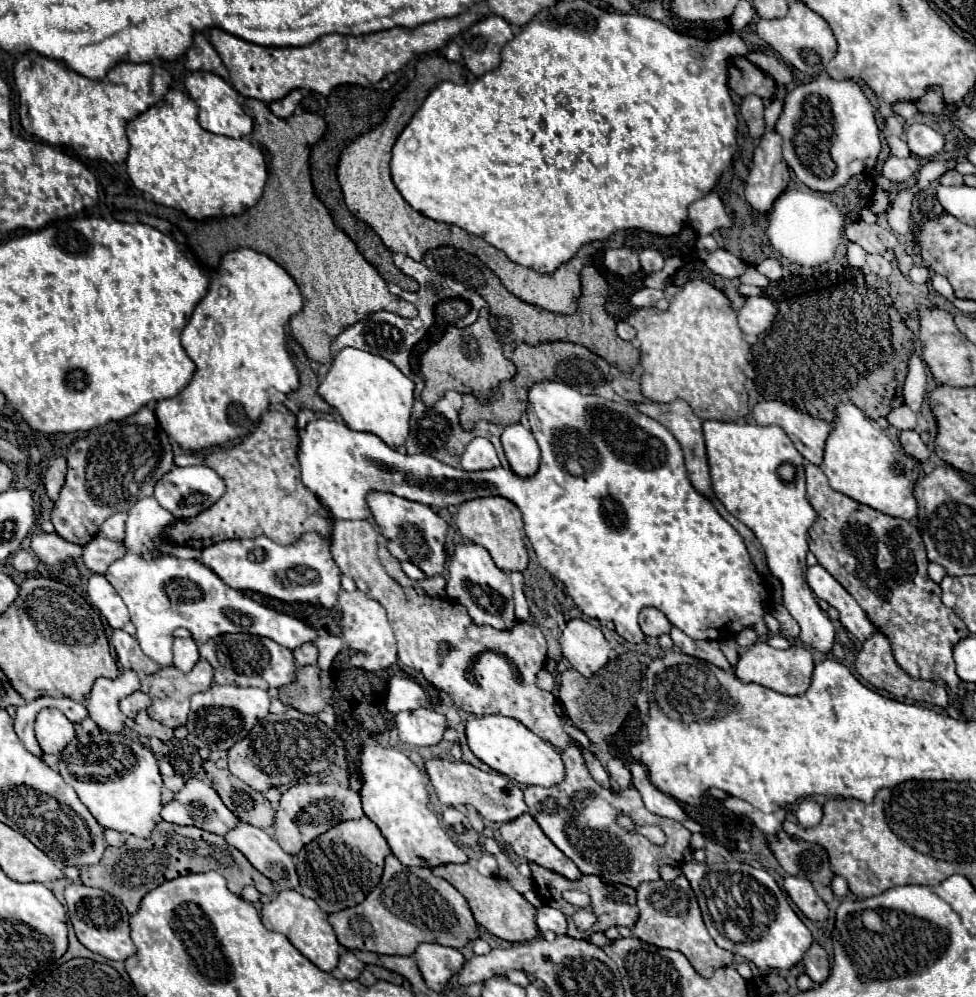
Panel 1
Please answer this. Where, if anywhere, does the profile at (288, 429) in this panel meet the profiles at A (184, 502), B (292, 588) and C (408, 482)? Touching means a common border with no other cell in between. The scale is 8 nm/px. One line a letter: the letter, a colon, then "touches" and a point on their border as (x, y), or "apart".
A: touches (215, 501)
B: touches (269, 538)
C: touches (305, 485)

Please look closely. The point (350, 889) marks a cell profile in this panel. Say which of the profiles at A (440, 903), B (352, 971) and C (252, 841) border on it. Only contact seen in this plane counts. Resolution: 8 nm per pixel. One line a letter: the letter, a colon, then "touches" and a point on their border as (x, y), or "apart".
A: touches (367, 893)
B: apart
C: touches (296, 873)

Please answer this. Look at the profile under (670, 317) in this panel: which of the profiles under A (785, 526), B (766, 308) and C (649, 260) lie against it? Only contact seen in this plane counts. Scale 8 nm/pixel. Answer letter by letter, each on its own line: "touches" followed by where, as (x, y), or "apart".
A: touches (720, 420)
B: touches (738, 323)
C: apart

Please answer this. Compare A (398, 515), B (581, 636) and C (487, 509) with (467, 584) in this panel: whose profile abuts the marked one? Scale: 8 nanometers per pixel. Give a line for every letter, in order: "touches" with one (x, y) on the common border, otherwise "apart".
A: touches (445, 564)
B: apart
C: touches (488, 553)

